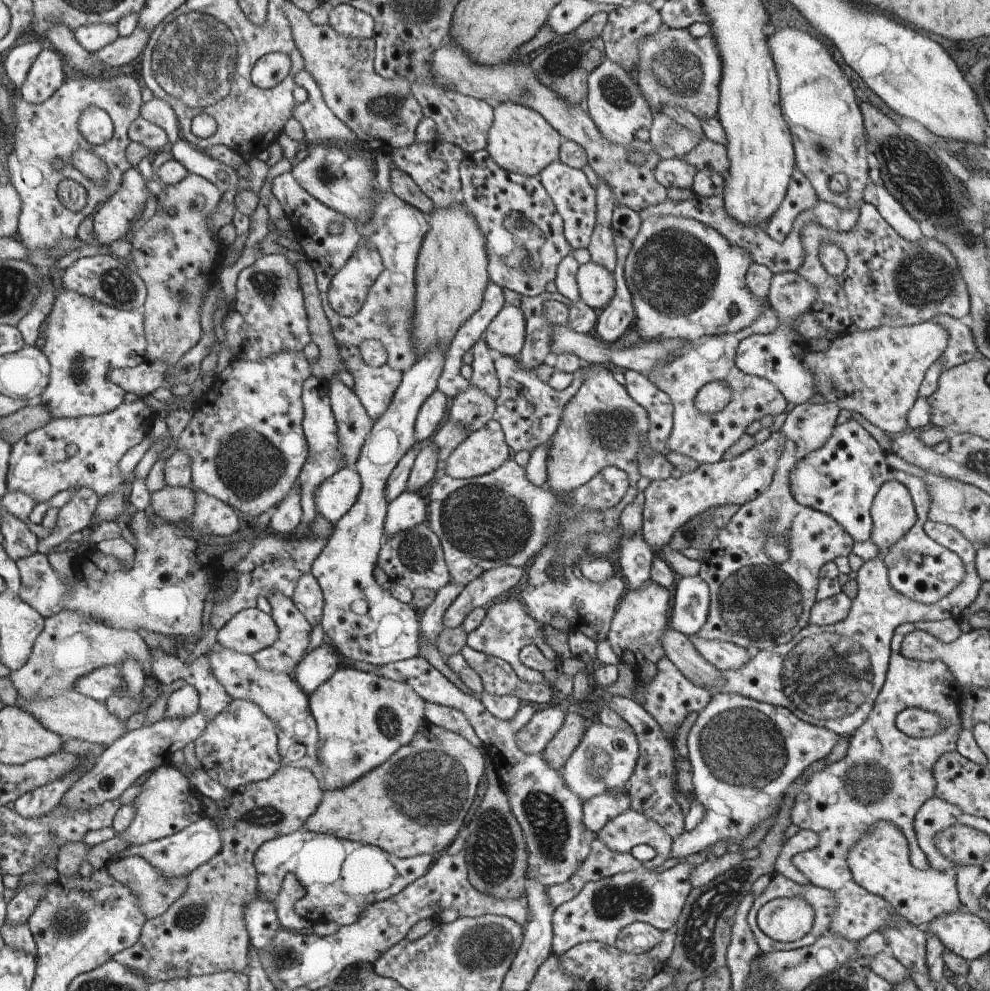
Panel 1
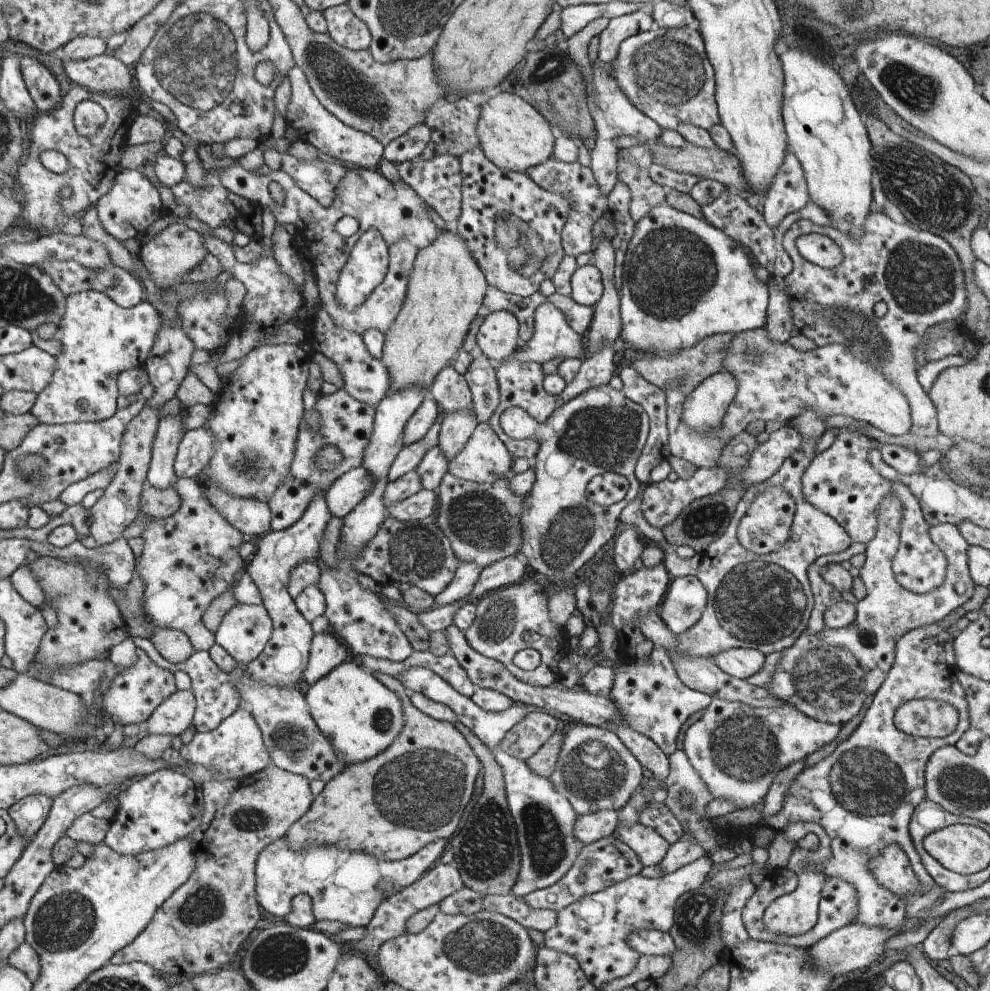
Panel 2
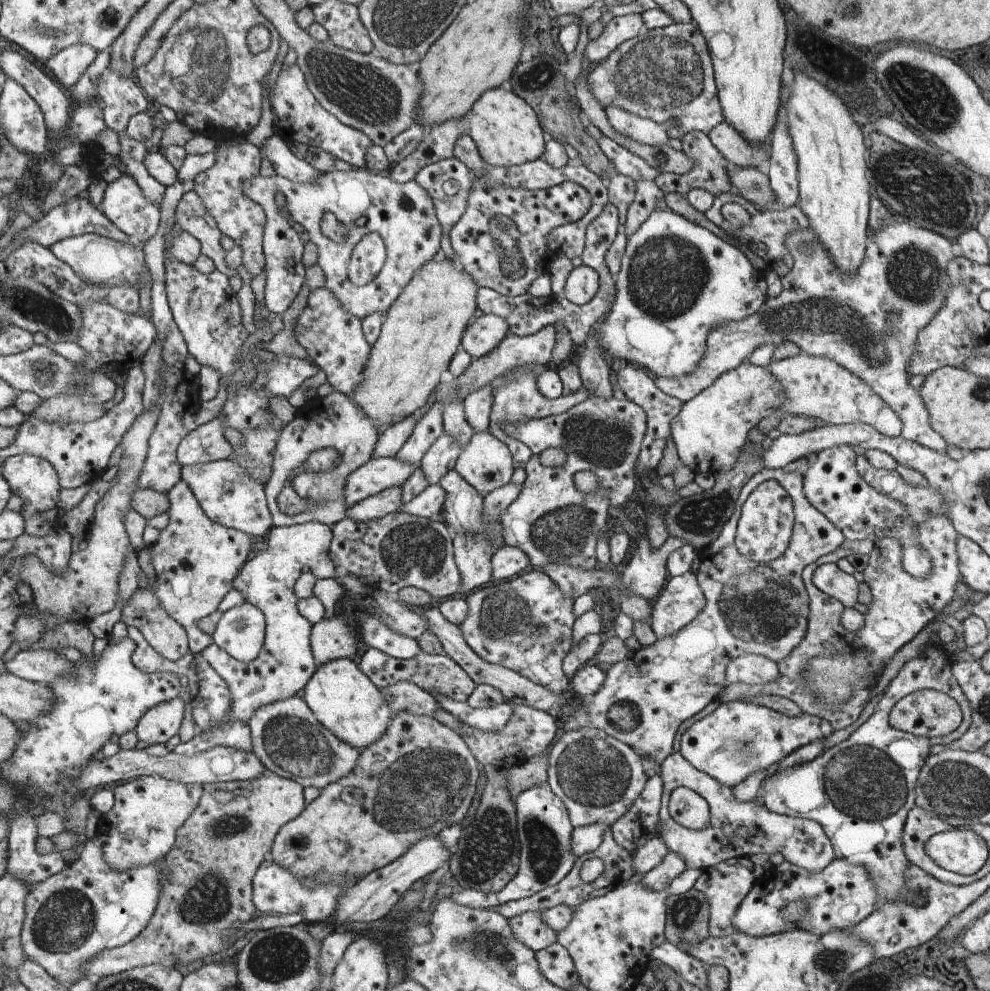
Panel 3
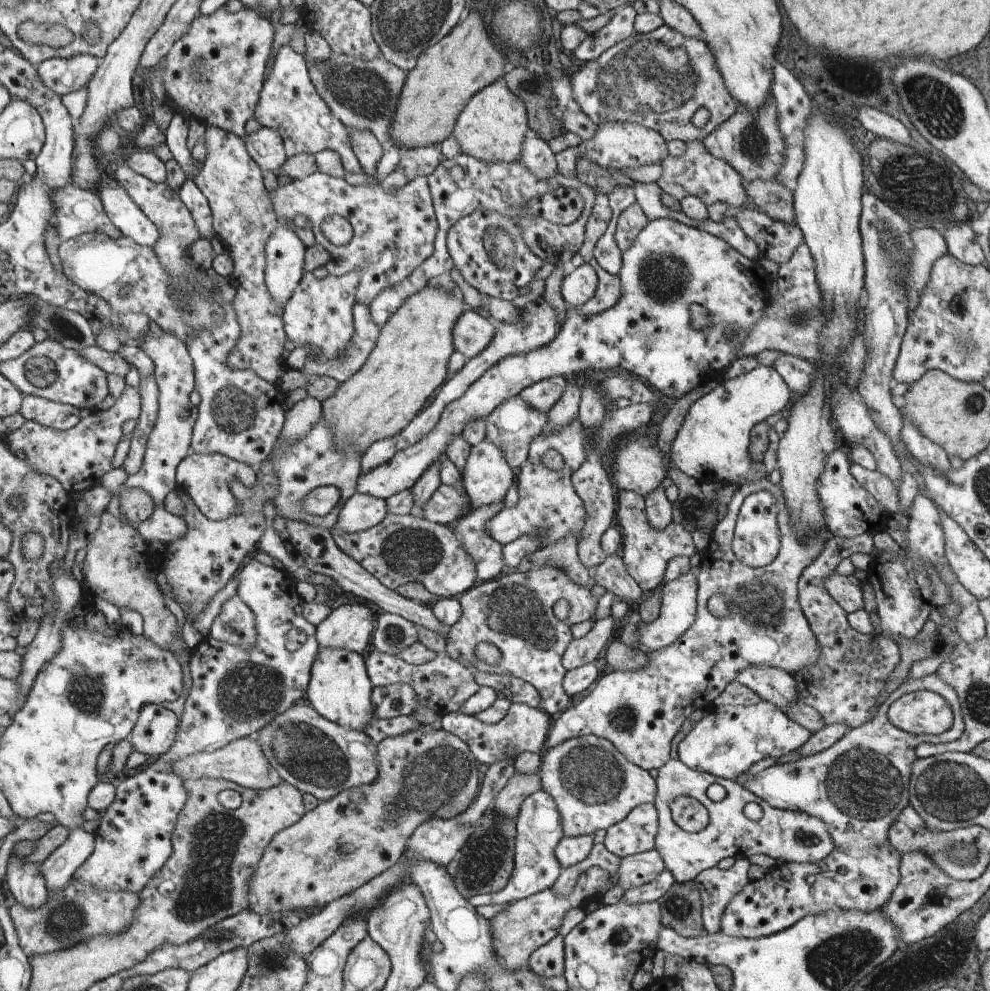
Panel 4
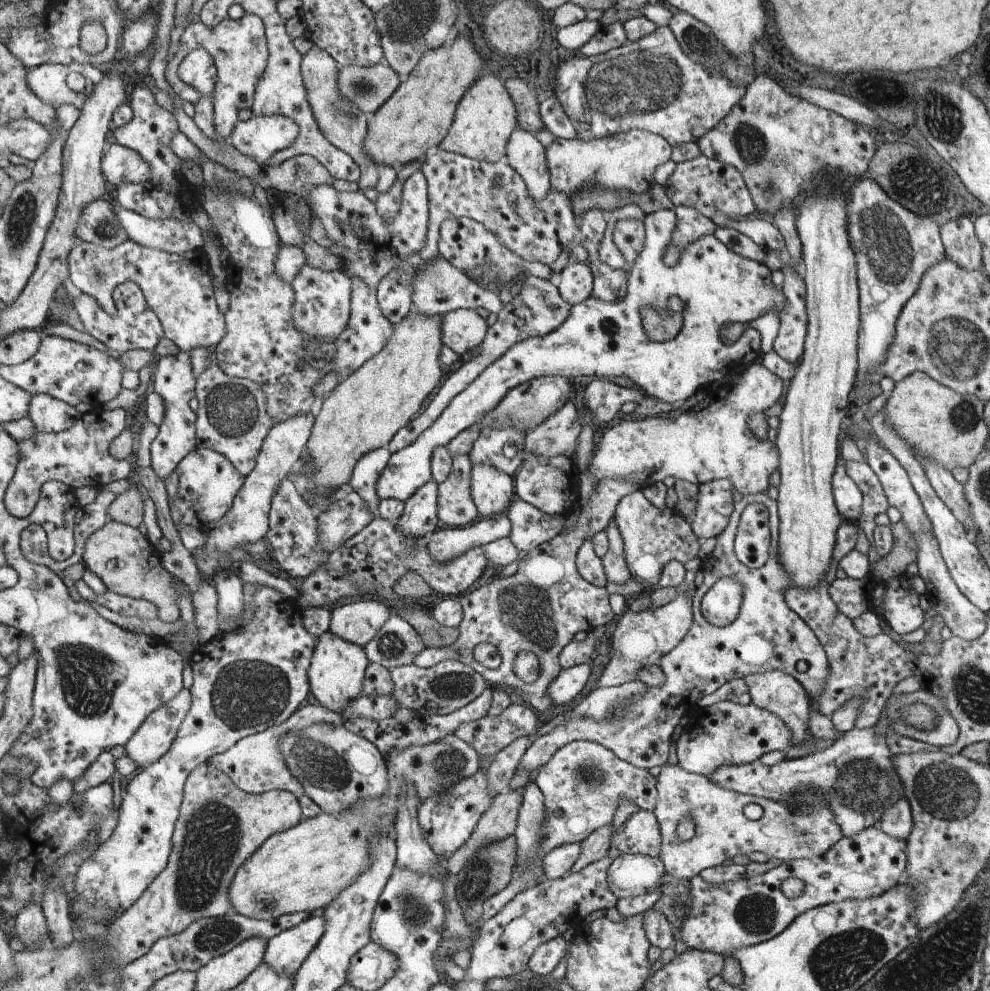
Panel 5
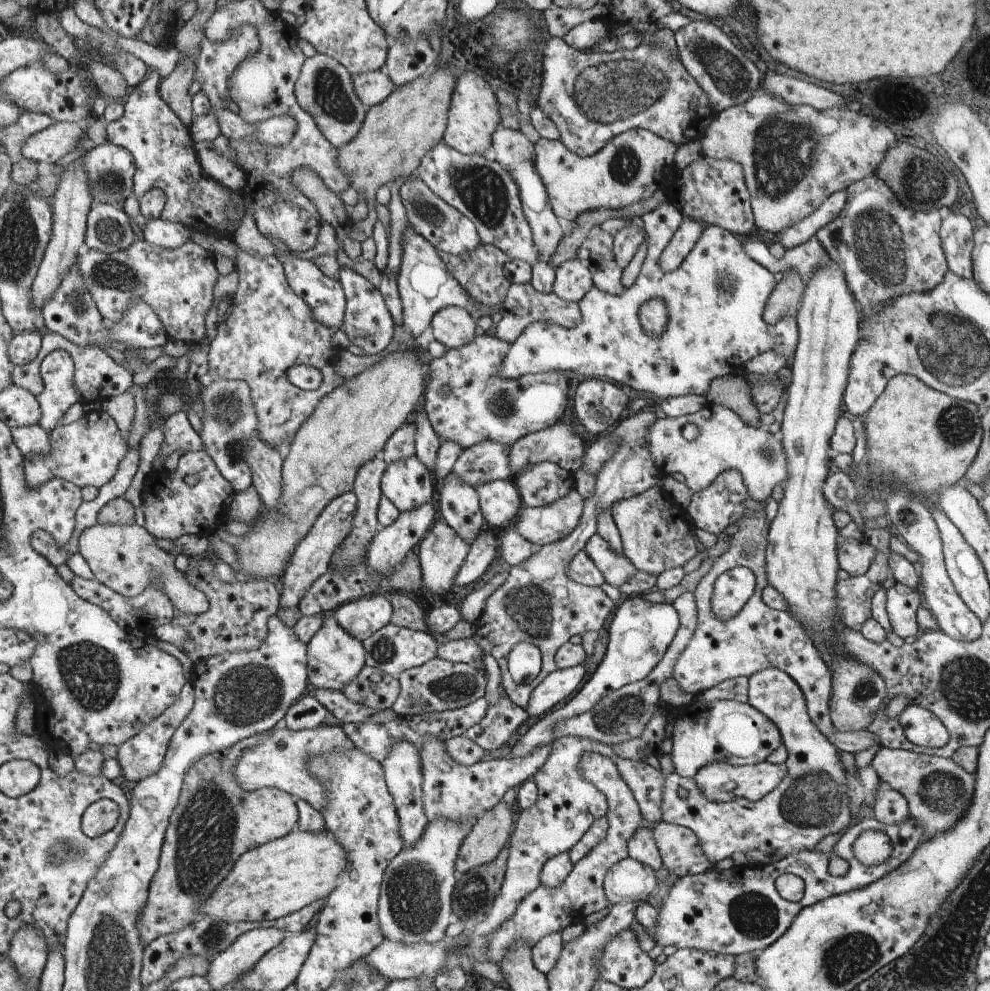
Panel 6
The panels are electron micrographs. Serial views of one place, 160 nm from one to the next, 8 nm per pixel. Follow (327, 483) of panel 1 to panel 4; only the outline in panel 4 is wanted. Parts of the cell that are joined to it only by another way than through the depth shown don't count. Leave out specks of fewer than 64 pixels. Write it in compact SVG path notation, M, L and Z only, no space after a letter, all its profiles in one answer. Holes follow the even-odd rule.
M674 218L650 221L649 225L638 234L634 245L623 253L620 268L621 296L616 305L598 315L580 314L576 307L567 310L567 318L561 324L556 338L548 346L536 348L528 354L514 354L505 357L495 366L478 378L460 400L446 406L442 412L438 426L428 436L422 438L416 446L399 450L392 460L364 472L358 476L356 490L376 498L387 499L398 492L411 490L421 479L422 474L430 469L446 453L450 442L476 418L485 420L502 402L520 395L522 390L545 381L554 376L587 375L599 370L616 370L622 368L639 377L650 386L654 386L669 400L680 400L684 394L708 379L720 380L729 367L738 359L739 340L728 340L722 331L724 326L735 324L742 333L753 327L764 314L768 304L770 281L758 262L745 258L738 250L734 250L728 242L708 232L682 224ZM690 304L702 305L710 313L712 325L706 330L692 328Z

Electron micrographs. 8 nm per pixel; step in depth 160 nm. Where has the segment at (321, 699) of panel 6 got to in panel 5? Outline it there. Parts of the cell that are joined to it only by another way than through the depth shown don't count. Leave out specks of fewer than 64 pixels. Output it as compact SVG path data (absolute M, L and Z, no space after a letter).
M376 695L374 697L360 696L356 700L348 702L348 710L341 712L344 720L365 718L381 721L392 717L400 708L397 700L390 695Z

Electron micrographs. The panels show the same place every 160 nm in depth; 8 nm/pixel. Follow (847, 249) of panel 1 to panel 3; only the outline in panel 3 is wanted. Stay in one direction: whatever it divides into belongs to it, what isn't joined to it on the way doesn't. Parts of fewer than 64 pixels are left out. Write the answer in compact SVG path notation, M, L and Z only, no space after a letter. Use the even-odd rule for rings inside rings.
M892 218L878 230L869 230L866 251L862 264L854 274L842 274L840 268L834 266L828 250L818 242L812 230L798 230L786 236L786 248L793 258L793 266L789 274L781 278L783 287L778 298L769 298L754 315L742 321L727 322L719 329L714 329L706 344L705 357L694 373L680 378L656 377L653 382L664 394L680 400L683 404L703 392L714 383L724 372L733 370L746 362L754 349L762 344L771 344L773 348L791 341L800 351L810 356L826 356L864 382L872 386L872 390L897 412L902 421L900 437L917 442L930 450L947 454L947 442L932 430L929 414L922 397L909 380L912 378L908 370L909 360L914 352L917 334L933 320L938 309L944 304L946 293L949 292L947 264L957 255L955 244L945 235L929 231L922 227L910 226L903 220ZM902 222L902 224L900 224ZM810 244L810 250L802 250L802 246ZM890 326L890 332L885 329Z

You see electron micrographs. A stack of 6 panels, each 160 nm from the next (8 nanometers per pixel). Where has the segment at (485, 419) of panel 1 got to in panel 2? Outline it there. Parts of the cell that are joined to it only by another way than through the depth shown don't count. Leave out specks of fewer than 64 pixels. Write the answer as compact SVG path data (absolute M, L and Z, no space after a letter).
M454 411L444 414L440 421L439 439L437 446L440 447L449 462L461 452L473 436L477 428L477 416L472 411Z

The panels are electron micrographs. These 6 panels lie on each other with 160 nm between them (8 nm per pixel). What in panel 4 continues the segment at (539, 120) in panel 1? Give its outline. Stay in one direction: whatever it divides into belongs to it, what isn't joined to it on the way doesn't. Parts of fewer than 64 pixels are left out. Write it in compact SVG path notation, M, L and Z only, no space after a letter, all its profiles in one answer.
M496 81L476 93L466 104L457 118L452 137L458 138L458 142L462 144L460 148L464 155L472 155L483 162L518 161L524 152L522 140L528 128L526 108L525 103L517 95Z

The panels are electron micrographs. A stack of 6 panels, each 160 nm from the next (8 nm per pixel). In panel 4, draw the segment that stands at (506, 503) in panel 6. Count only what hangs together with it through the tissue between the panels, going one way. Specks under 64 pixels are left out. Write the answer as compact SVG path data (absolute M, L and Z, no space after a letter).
M486 440L471 447L468 459L460 468L473 509L502 502L515 482L505 451Z

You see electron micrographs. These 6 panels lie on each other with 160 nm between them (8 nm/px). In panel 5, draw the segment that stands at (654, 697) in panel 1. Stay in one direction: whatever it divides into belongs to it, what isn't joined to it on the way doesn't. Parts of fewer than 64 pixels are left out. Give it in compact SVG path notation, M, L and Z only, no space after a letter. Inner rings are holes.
M758 493L757 495L744 495L742 500L736 502L726 528L717 536L717 544L711 554L704 558L701 568L704 574L704 580L698 587L695 597L695 611L693 613L693 626L686 633L686 636L673 648L668 654L661 658L660 668L664 671L665 681L661 687L648 687L647 691L641 697L629 706L624 718L616 719L616 722L602 721L601 723L586 717L574 717L568 719L564 724L557 726L552 732L540 735L530 745L530 748L522 755L517 769L524 770L534 775L542 765L554 756L557 750L560 750L565 744L572 741L592 741L601 744L608 750L613 751L618 758L633 764L635 767L646 769L652 766L661 766L668 764L669 752L672 744L671 736L676 725L679 724L680 718L686 714L686 710L696 704L704 695L716 692L725 682L732 679L743 679L745 676L754 673L763 673L771 670L779 670L793 676L807 692L811 710L818 712L816 700L821 692L825 689L826 679L829 673L829 662L823 644L818 640L814 631L796 614L788 605L785 599L785 592L791 586L790 578L787 577L785 570L777 558L777 546L779 537L779 516L777 513L777 502L768 496L768 493ZM751 504L763 504L769 510L769 529L771 532L770 539L770 556L764 566L757 569L749 569L743 565L737 558L733 549L734 539L737 533L738 523L741 519L744 509ZM734 575L738 582L742 583L742 604L737 619L725 627L717 627L710 624L702 614L702 600L706 596L707 590L719 578Z

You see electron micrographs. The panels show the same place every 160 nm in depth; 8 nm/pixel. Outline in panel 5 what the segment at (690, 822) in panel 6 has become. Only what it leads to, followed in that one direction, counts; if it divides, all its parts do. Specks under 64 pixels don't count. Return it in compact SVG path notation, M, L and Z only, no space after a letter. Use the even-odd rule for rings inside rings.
M771 670L749 674L743 679L746 681L751 702L764 710L769 710L784 721L790 729L793 745L812 739L808 728L809 714L812 711L810 698L805 688L793 676L779 670ZM666 764L657 776L657 791L660 800L653 810L653 815L657 818L661 834L659 858L665 866L665 872L677 879L689 881L692 877L698 876L704 869L721 865L724 860L732 859L736 854L750 854L750 852L758 851L766 854L769 858L780 858L783 861L822 856L843 837L841 828L835 821L833 810L824 799L824 794L810 788L802 788L794 796L788 798L772 800L720 788L705 775L690 773L677 764ZM752 803L763 808L763 815L760 820L750 820L744 814L744 807ZM686 819L694 821L696 836L684 842L675 836L677 826Z

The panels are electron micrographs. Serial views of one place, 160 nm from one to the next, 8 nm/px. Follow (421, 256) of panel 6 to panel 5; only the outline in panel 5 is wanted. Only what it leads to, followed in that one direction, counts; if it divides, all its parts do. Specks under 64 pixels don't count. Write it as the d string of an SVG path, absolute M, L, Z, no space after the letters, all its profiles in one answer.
M441 255L433 264L426 265L414 278L413 282L413 309L418 313L430 315L445 315L447 312L458 309L484 308L488 312L498 314L504 304L499 300L498 293L487 291L480 285L477 285L464 271L458 270L453 264L447 261Z

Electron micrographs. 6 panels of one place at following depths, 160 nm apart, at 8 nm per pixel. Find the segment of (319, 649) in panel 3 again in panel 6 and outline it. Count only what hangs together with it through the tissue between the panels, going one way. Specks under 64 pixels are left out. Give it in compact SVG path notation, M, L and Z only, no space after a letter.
M375 594L347 602L332 614L351 635L363 641L390 624L390 616L393 616L392 607L386 596Z

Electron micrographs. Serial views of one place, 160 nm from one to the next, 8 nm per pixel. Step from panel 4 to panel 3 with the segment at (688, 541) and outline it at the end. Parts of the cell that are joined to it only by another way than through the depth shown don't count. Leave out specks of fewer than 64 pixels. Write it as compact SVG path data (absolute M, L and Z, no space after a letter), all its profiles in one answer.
M669 536L664 546L654 550L649 540L642 537L634 548L633 558L624 566L620 576L624 588L652 604L654 598L665 591L664 584L668 578L666 560L672 552L686 544L682 538Z

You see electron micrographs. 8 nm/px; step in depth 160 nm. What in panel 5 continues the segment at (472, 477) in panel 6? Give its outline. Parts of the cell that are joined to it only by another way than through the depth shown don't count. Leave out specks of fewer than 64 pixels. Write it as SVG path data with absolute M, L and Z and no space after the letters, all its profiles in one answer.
M514 427L483 428L468 456L475 465L490 465L509 475L516 474L524 460L525 432Z

